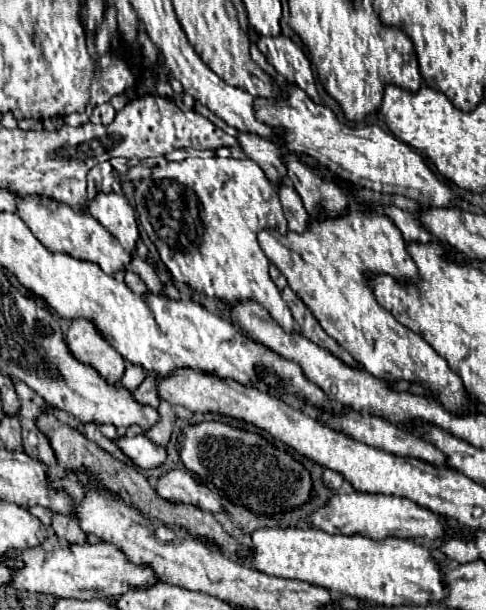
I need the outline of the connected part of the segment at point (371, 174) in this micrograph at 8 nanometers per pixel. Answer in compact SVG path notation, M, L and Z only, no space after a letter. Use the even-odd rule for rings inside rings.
M295 85L289 87L289 99L259 97L255 99L255 109L259 121L285 129L283 149L301 151L315 157L319 163L355 187L365 187L387 195L405 195L427 207L457 207L459 197L445 181L437 179L437 175L427 167L421 153L397 137L385 133L377 125L357 127L341 123L329 107L313 103L307 93Z

